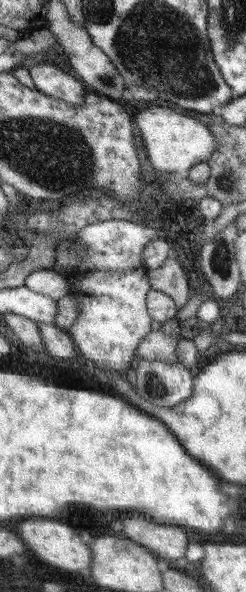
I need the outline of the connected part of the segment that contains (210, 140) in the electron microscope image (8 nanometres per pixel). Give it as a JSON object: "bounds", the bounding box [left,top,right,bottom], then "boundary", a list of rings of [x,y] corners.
{"bounds":[136,105,216,173],"boundary":[[[156,105],[141,110],[136,121],[143,146],[147,150],[147,158],[156,171],[177,173],[190,170],[201,162],[207,162],[214,153],[216,138],[205,124],[193,117],[193,113],[179,114],[171,108]]]}

